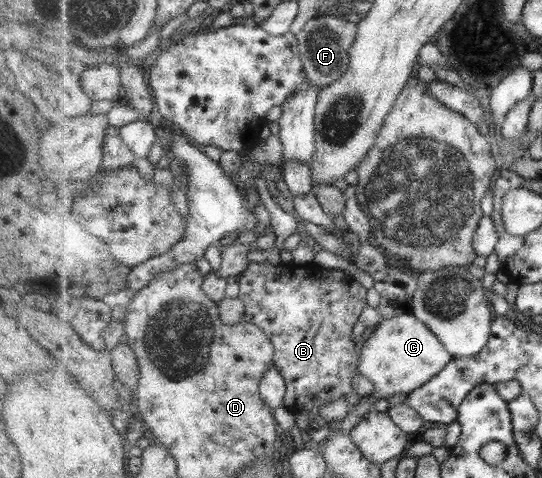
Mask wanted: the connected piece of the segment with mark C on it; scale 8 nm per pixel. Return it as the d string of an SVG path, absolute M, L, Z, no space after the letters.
M412 312L403 313L389 320L381 321L371 336L362 347L358 372L366 377L373 386L373 391L368 395L367 400L363 400L359 406L355 406L353 411L348 411L346 416L339 422L330 422L327 426L335 428L335 432L350 432L357 423L372 409L375 401L379 399L389 399L396 395L411 395L427 382L430 382L440 374L454 360L454 357L447 351L447 348L437 339L437 336L426 323L421 322Z

